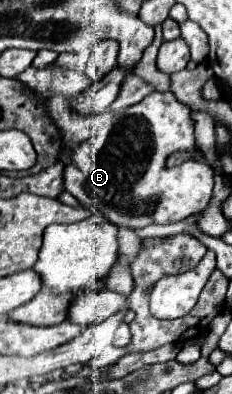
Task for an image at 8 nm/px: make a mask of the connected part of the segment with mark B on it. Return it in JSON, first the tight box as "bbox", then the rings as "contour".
{"bbox":[63,91,213,229],"contour":[[[171,91],[167,93],[151,93],[147,95],[141,103],[139,103],[139,111],[137,107],[133,107],[135,111],[125,111],[125,119],[113,119],[111,125],[103,127],[95,137],[83,141],[77,149],[73,149],[73,155],[71,155],[71,163],[65,167],[63,171],[63,183],[65,183],[65,189],[85,207],[89,207],[93,213],[101,213],[109,223],[117,225],[117,227],[129,227],[129,229],[141,229],[141,227],[147,227],[147,225],[167,225],[167,223],[177,223],[177,221],[183,221],[187,219],[189,215],[193,213],[199,213],[203,211],[209,201],[211,201],[211,195],[213,195],[213,169],[207,167],[205,163],[199,163],[199,161],[185,161],[183,165],[179,167],[173,167],[173,169],[165,169],[165,161],[167,157],[173,153],[173,151],[195,151],[195,135],[193,135],[193,121],[189,117],[189,107],[185,107],[183,103],[179,103],[175,99],[175,95]]]}

